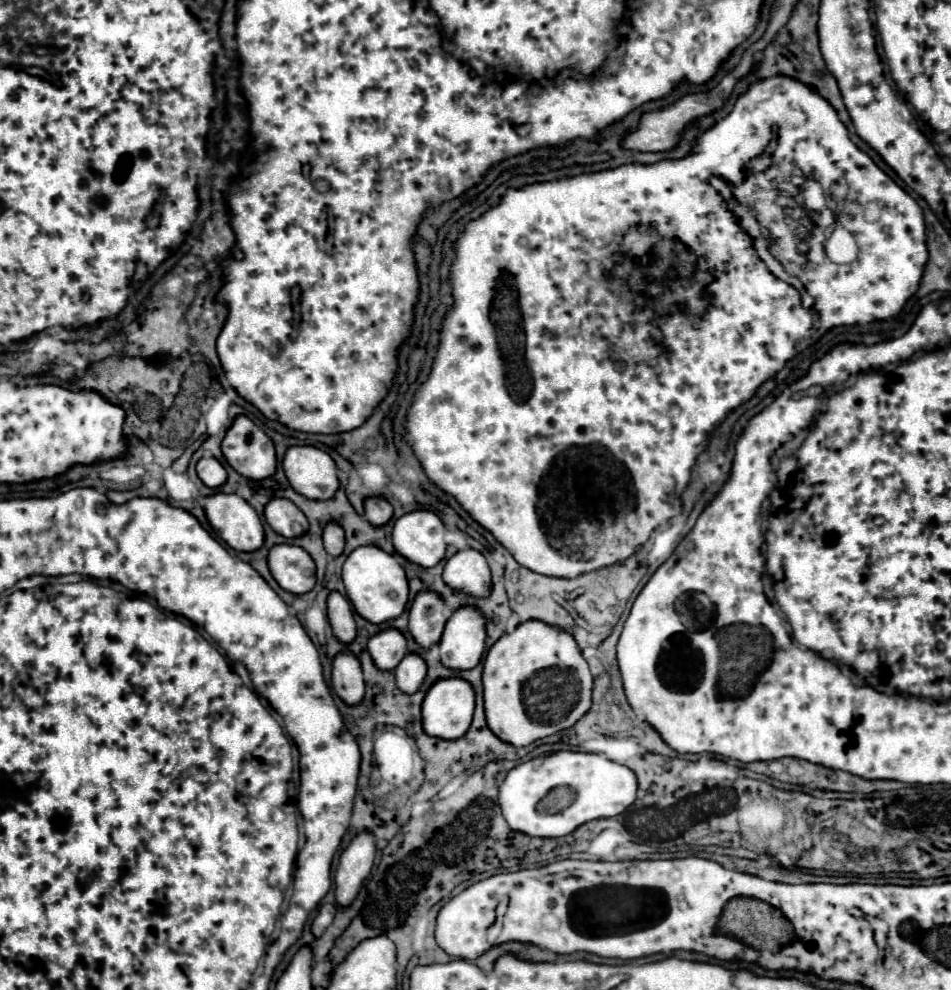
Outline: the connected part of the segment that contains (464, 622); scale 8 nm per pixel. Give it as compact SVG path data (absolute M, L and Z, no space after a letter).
M475 605L453 611L441 635L441 663L451 669L473 669L485 649L487 617Z

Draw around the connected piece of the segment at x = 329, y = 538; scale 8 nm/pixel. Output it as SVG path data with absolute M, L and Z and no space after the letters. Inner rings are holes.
M329 521L323 529L323 541L329 555L341 555L345 545L345 531L337 521Z

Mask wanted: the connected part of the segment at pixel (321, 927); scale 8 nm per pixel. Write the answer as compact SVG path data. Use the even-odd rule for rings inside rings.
M331 903L321 905L319 911L317 911L317 917L315 917L313 923L311 923L311 933L313 933L313 937L321 937L323 931L331 925L333 917L335 917L335 907L333 907Z

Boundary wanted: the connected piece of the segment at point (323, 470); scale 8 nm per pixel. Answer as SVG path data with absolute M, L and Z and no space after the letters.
M311 445L289 447L283 459L283 471L291 487L309 499L329 499L339 487L335 461Z

